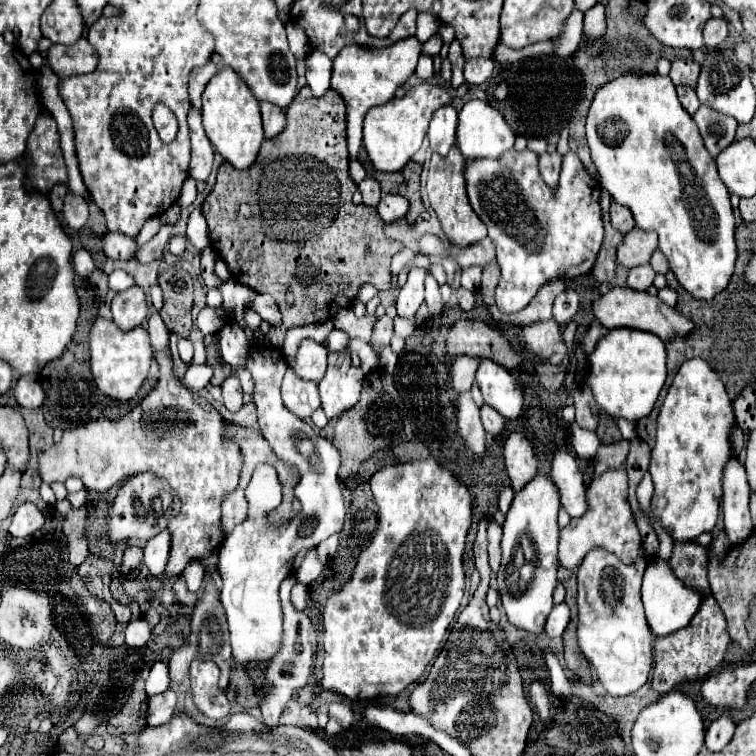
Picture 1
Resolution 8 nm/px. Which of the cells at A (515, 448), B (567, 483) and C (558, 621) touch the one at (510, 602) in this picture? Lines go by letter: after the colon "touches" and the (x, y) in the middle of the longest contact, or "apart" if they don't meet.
A: touches (526, 484)
B: touches (557, 488)
C: touches (547, 619)

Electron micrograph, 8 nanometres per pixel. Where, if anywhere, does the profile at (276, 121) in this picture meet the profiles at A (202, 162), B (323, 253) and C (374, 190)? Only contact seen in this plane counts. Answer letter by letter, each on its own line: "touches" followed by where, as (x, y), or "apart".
A: apart
B: touches (282, 130)
C: apart

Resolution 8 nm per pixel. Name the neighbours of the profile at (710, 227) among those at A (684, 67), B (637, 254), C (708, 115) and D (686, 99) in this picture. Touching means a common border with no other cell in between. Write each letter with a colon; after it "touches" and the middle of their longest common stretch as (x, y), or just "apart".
A: touches (671, 80)
B: touches (652, 231)
C: touches (701, 138)
D: touches (680, 102)

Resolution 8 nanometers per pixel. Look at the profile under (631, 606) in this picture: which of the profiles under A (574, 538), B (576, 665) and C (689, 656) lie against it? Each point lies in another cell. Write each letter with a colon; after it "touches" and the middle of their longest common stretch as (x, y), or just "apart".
A: touches (609, 552)
B: touches (577, 636)
C: touches (652, 657)

